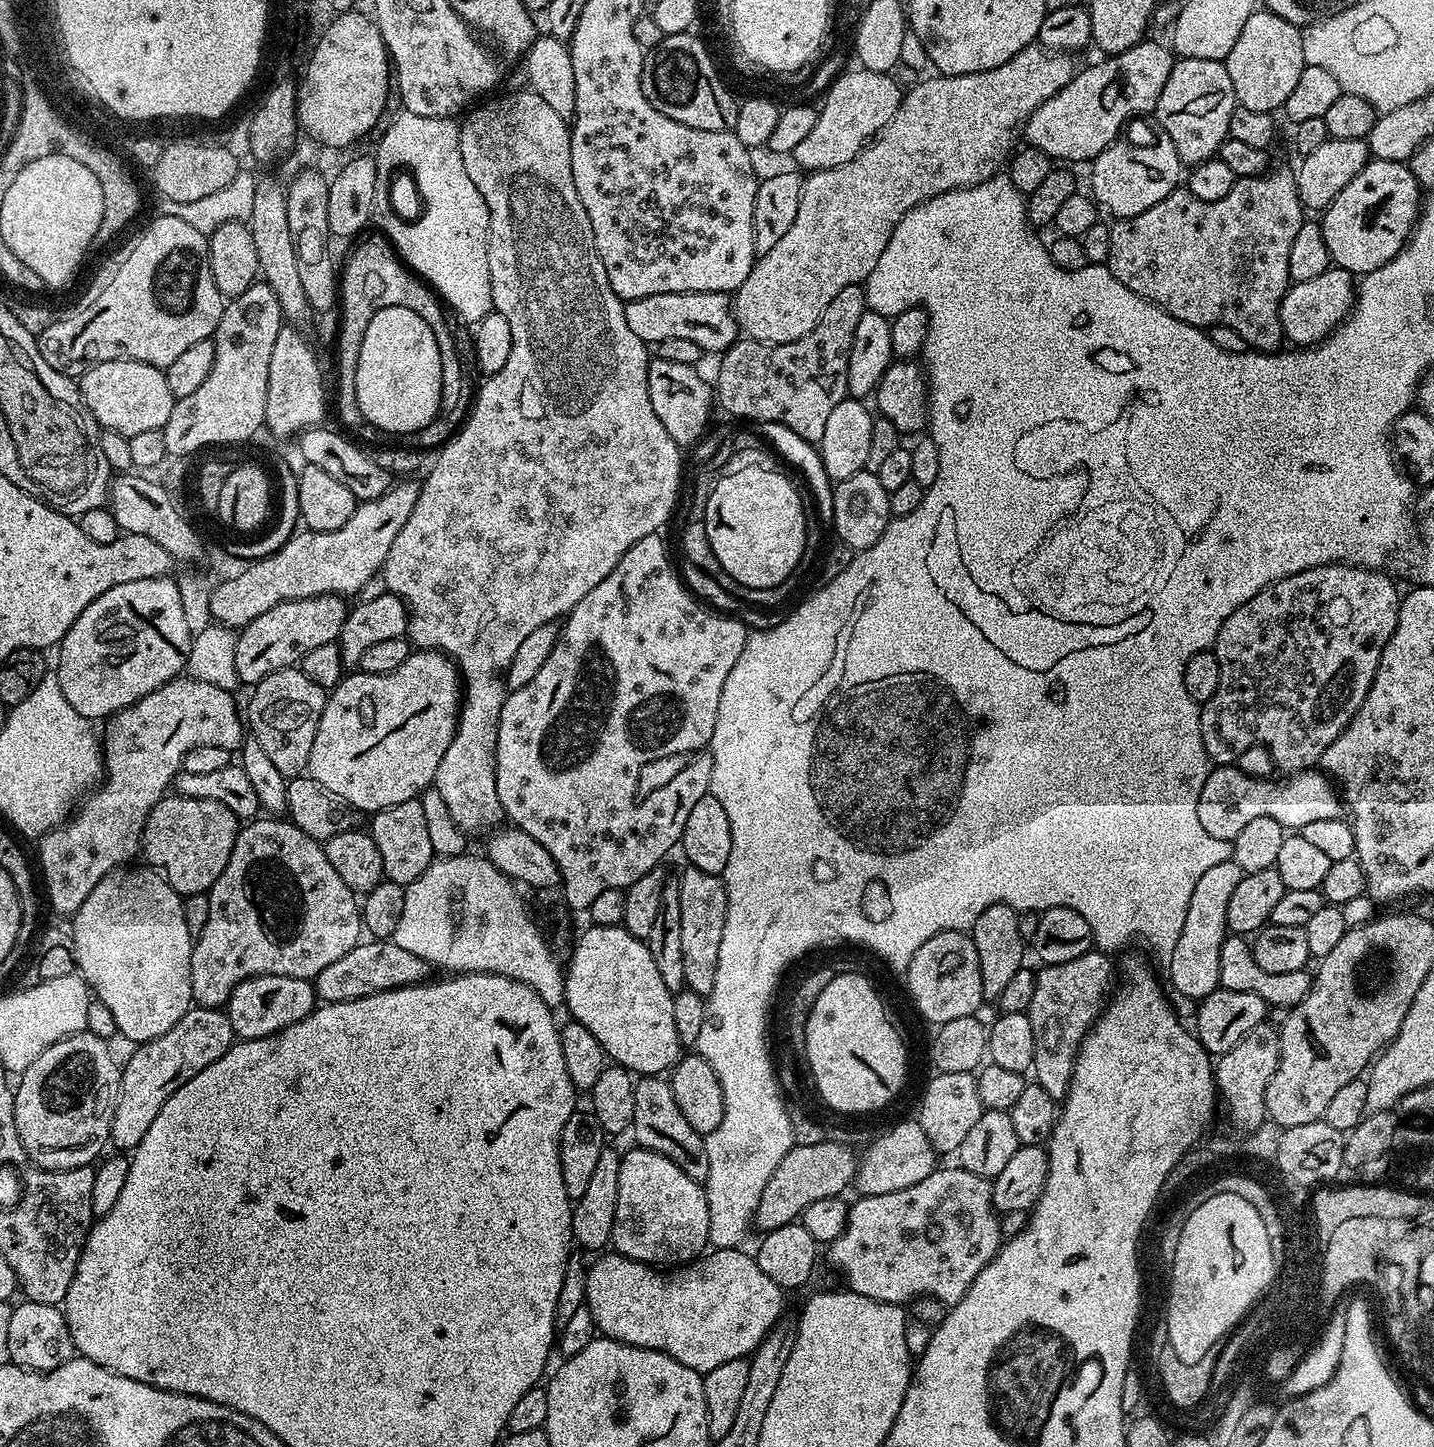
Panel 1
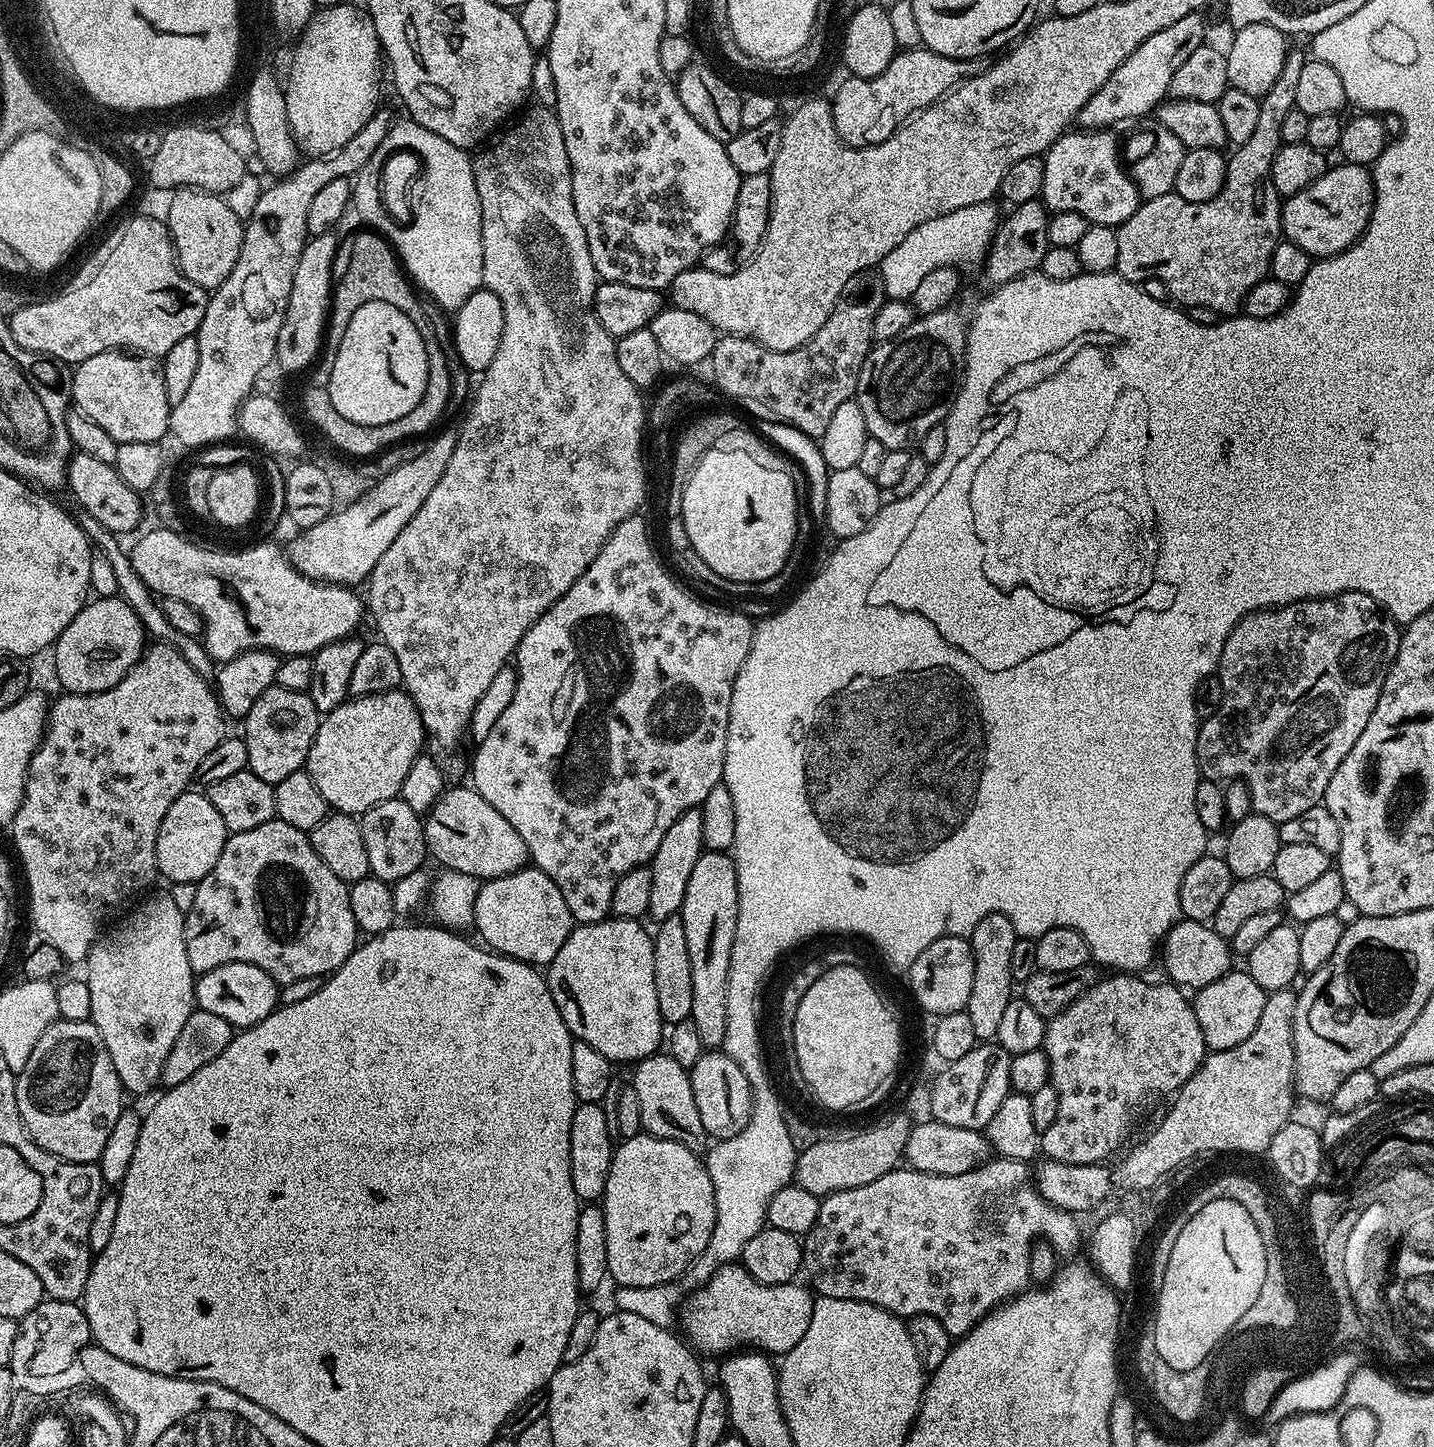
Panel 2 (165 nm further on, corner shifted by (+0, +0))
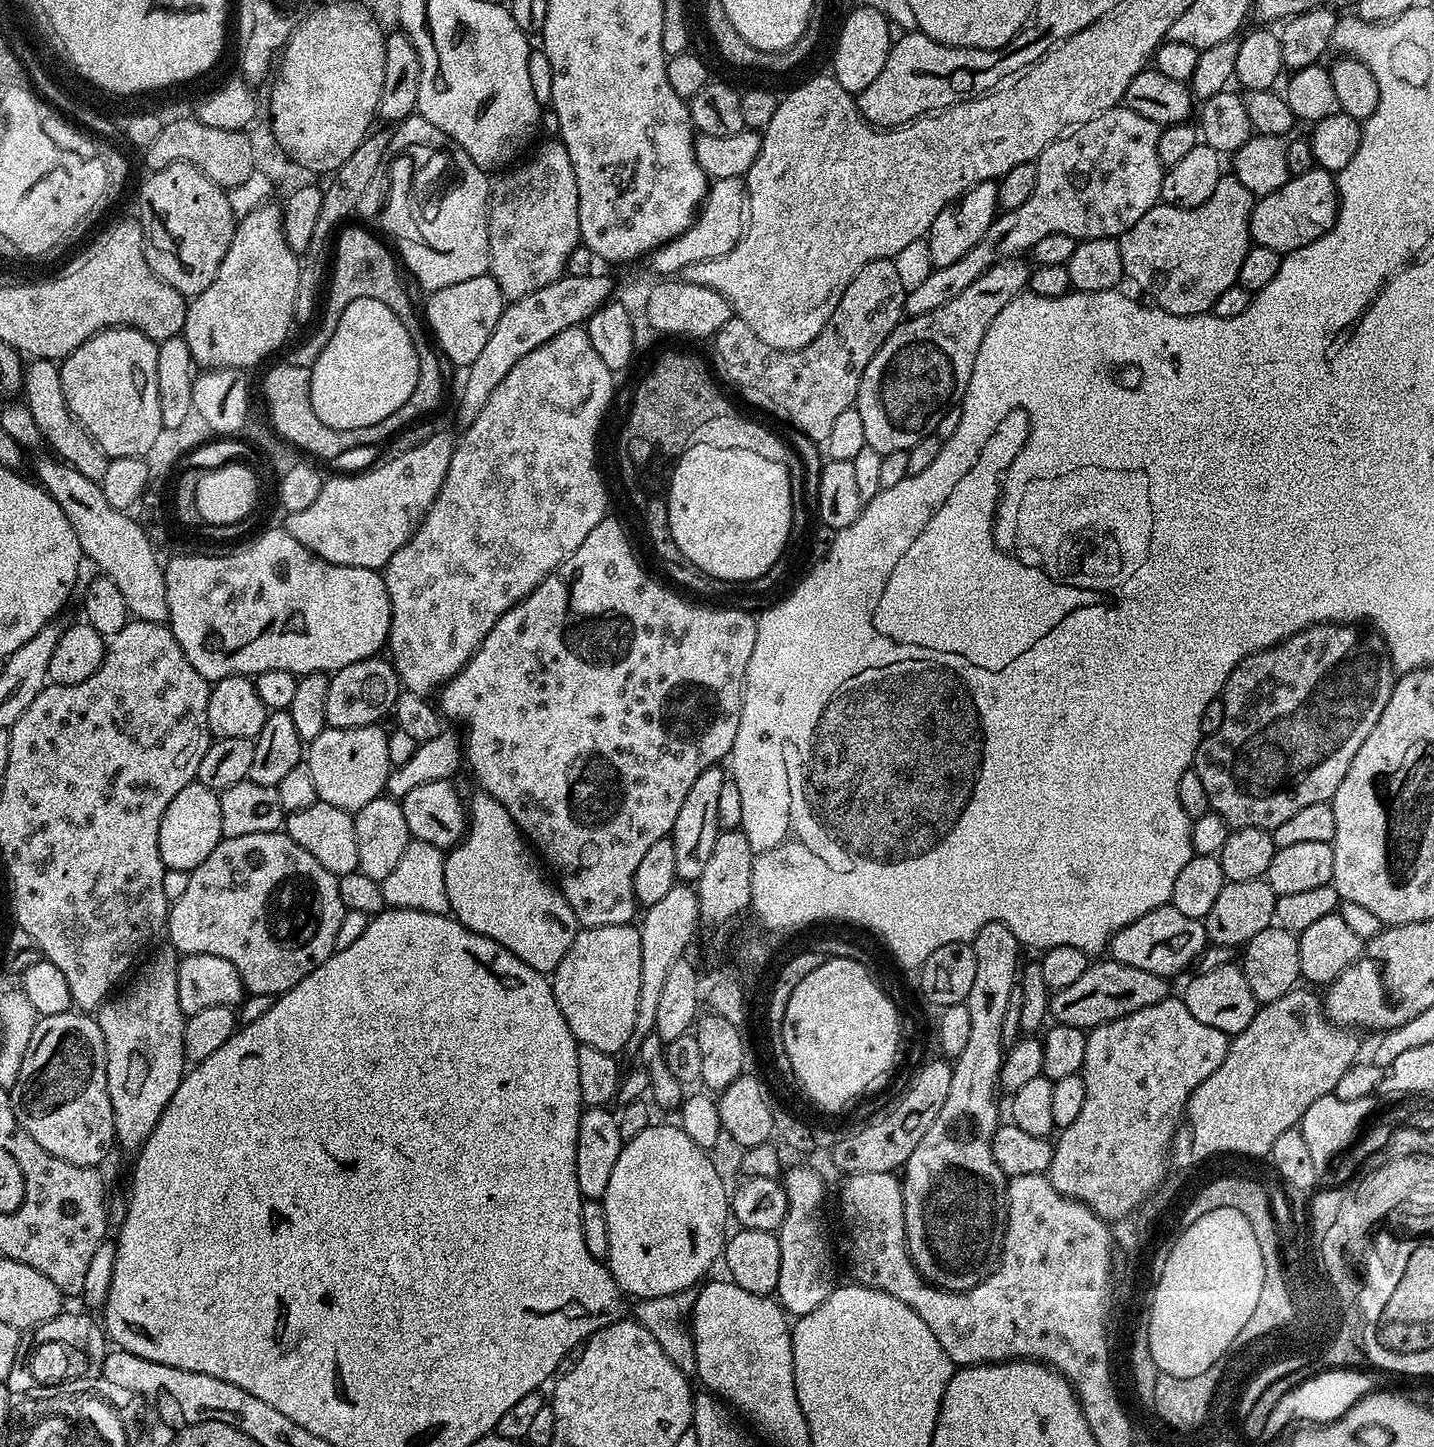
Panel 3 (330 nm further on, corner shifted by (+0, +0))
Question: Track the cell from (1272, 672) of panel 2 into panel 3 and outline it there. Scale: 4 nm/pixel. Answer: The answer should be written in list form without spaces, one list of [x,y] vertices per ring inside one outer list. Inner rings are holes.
[[[1312,624],[1308,628],[1303,628],[1298,634],[1294,634],[1290,638],[1286,638],[1281,644],[1275,644],[1273,648],[1267,648],[1261,652],[1250,654],[1243,662],[1237,666],[1230,674],[1230,678],[1226,682],[1222,699],[1225,704],[1225,717],[1222,721],[1222,726],[1219,727],[1214,734],[1203,737],[1200,744],[1196,747],[1196,757],[1192,759],[1192,767],[1196,769],[1198,779],[1202,781],[1202,786],[1206,789],[1206,798],[1208,799],[1208,806],[1211,811],[1217,812],[1226,823],[1229,829],[1235,830],[1238,828],[1267,828],[1269,830],[1282,826],[1282,822],[1286,822],[1292,817],[1296,811],[1303,810],[1306,806],[1314,806],[1314,802],[1329,802],[1332,795],[1338,790],[1338,785],[1342,783],[1342,778],[1346,778],[1346,770],[1350,770],[1350,762],[1354,762],[1354,754],[1358,754],[1358,750],[1362,750],[1362,742],[1366,742],[1366,737],[1369,736],[1370,730],[1374,730],[1374,722],[1378,722],[1378,718],[1382,718],[1382,710],[1386,710],[1386,702],[1392,693],[1392,686],[1394,683],[1394,669],[1392,666],[1392,658],[1388,655],[1388,647],[1384,645],[1384,640],[1381,638],[1379,632],[1375,630],[1367,630],[1363,632],[1363,627],[1353,626],[1351,624]]]

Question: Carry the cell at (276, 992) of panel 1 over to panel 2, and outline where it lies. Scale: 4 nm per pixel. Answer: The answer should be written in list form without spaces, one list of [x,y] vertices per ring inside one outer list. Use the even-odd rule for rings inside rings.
[[[230,962],[209,972],[201,972],[195,981],[195,1007],[202,1012],[218,1014],[218,1018],[226,1018],[226,1022],[236,1030],[262,1022],[262,1018],[269,1016],[280,1004],[280,988],[276,979],[266,970],[246,962]]]

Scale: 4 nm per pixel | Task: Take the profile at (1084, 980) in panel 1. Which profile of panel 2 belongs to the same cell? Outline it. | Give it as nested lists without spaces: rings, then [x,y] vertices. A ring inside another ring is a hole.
[[[1108,974],[1108,977],[1097,979],[1095,984],[1084,989],[1084,993],[1066,1010],[1062,1010],[1057,1016],[1051,1017],[1047,1021],[1044,1030],[1044,1042],[1042,1051],[1048,1059],[1048,1078],[1054,1090],[1058,1090],[1058,1118],[1054,1118],[1054,1126],[1050,1126],[1041,1135],[1040,1152],[1047,1159],[1070,1164],[1099,1164],[1107,1161],[1111,1152],[1116,1152],[1120,1148],[1120,1143],[1132,1132],[1132,1123],[1140,1116],[1140,1111],[1147,1104],[1155,1102],[1159,1096],[1175,1094],[1183,1084],[1195,1074],[1206,1057],[1204,1039],[1202,1038],[1202,1026],[1198,1026],[1196,1012],[1192,1008],[1189,997],[1184,997],[1185,993],[1177,985],[1171,982],[1164,984],[1151,984],[1148,980],[1140,980],[1136,974]]]

